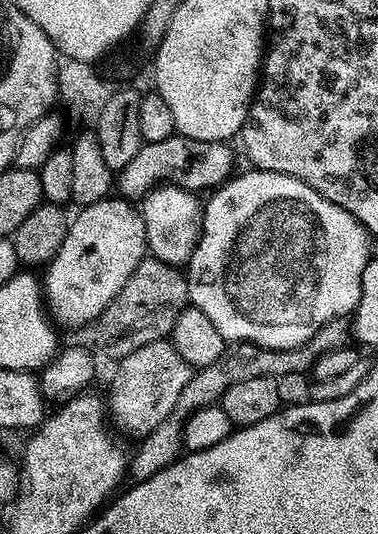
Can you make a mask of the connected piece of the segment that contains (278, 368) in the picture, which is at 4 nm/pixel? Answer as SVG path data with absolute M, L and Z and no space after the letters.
M311 339L297 348L289 349L261 348L258 344L244 342L237 342L226 347L225 353L219 358L215 358L215 362L211 362L211 366L203 366L194 371L187 386L183 386L183 390L179 390L179 398L175 401L175 410L171 410L171 414L167 414L167 418L163 418L163 422L159 422L159 426L155 426L155 430L140 437L141 449L133 456L134 462L138 464L136 475L140 479L146 480L151 478L151 474L159 474L159 470L163 470L181 459L185 447L183 430L185 423L189 420L189 415L195 410L218 403L221 395L227 390L231 390L231 386L235 386L235 382L247 382L250 378L263 377L277 380L282 378L281 376L289 374L299 374L305 371L308 373L318 357L320 355L317 348L313 348Z

